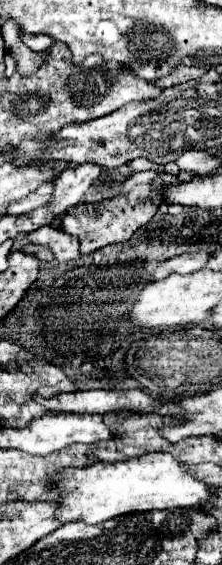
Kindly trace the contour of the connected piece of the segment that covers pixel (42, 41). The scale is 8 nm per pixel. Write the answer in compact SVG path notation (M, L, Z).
M24 34L22 36L24 44L36 52L42 52L42 50L48 50L52 44L54 44L54 38L46 36L46 34Z

